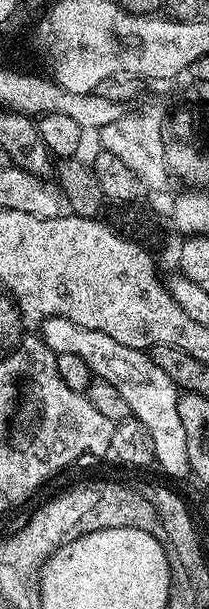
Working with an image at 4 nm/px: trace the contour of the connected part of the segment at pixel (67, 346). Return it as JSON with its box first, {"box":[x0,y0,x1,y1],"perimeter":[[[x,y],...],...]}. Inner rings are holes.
{"box":[41,315,190,476],"perimeter":[[[52,315],[42,320],[41,338],[56,355],[73,353],[81,357],[81,361],[89,365],[92,376],[109,381],[109,385],[114,385],[120,391],[133,418],[149,429],[155,450],[154,462],[165,474],[186,476],[190,472],[189,453],[185,449],[185,425],[181,425],[181,413],[177,413],[181,392],[169,373],[151,360],[147,351],[121,345],[121,341],[113,341],[113,337],[105,337],[105,333],[97,329],[85,329],[65,317]]]}

